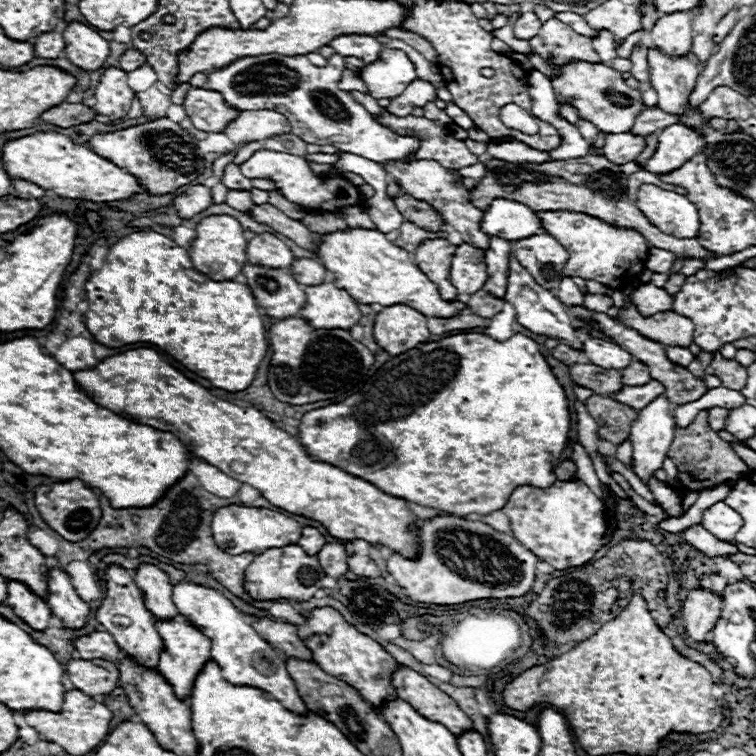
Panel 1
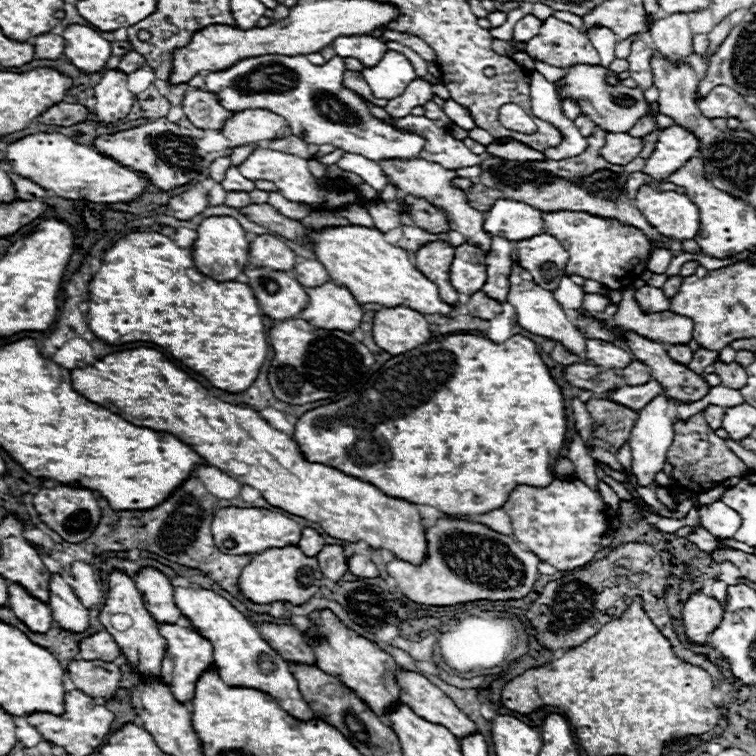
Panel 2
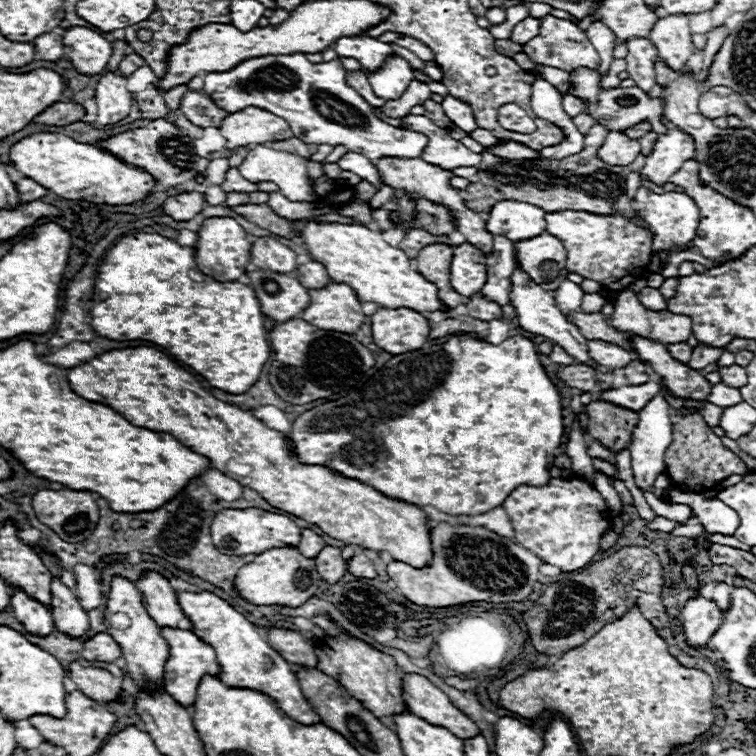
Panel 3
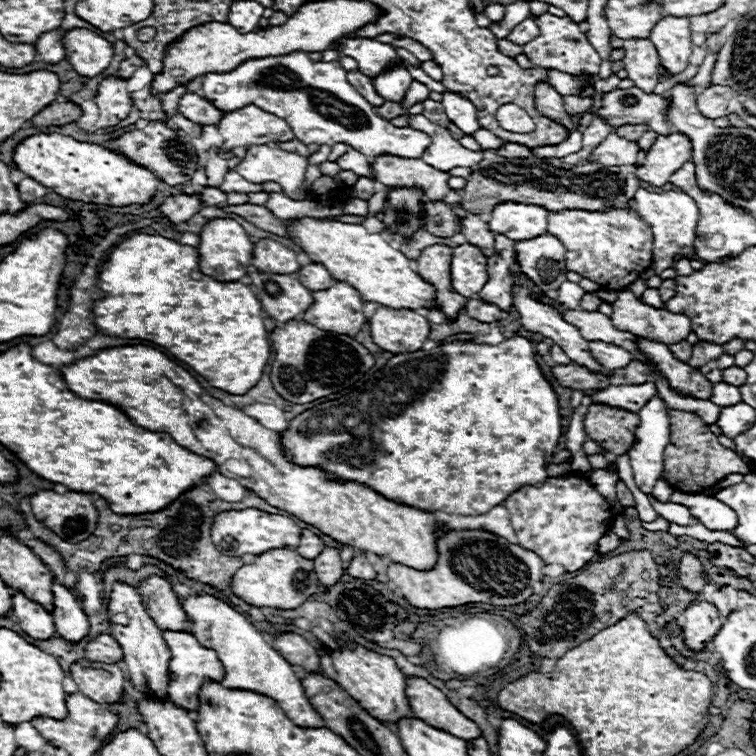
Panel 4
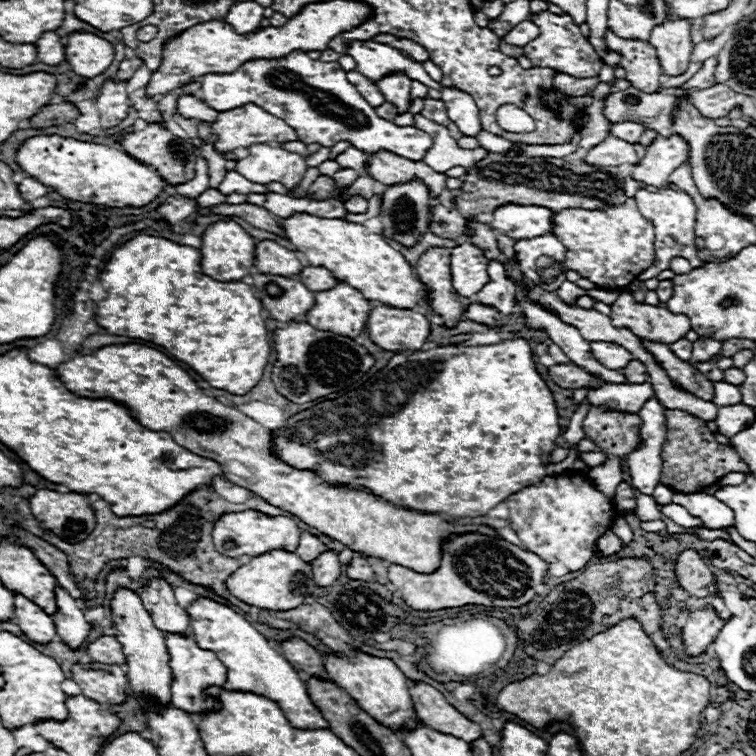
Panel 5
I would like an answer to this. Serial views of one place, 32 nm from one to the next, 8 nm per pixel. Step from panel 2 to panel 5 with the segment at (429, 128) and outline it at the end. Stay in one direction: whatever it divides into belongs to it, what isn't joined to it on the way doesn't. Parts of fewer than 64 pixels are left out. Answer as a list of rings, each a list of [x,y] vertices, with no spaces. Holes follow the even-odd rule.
[[[420,114],[414,116],[414,128],[418,130],[424,130],[432,136],[434,140],[434,146],[426,152],[424,156],[424,162],[428,166],[432,166],[434,170],[438,172],[446,172],[454,166],[464,166],[464,168],[470,168],[474,166],[478,160],[482,160],[486,156],[486,150],[484,148],[476,148],[476,150],[464,150],[458,146],[458,142],[450,136],[448,128],[446,126],[440,126]]]

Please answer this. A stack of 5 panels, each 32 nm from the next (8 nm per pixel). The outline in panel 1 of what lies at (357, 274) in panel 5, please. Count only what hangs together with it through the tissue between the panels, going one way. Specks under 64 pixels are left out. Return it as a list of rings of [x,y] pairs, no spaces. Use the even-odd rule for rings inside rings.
[[[346,228],[342,232],[324,234],[318,256],[322,264],[336,276],[336,284],[360,304],[410,304],[410,308],[418,308],[418,312],[426,312],[426,316],[436,318],[454,318],[462,308],[466,308],[466,304],[458,298],[452,302],[444,300],[436,284],[430,282],[428,276],[410,260],[410,254],[388,242],[378,230]]]

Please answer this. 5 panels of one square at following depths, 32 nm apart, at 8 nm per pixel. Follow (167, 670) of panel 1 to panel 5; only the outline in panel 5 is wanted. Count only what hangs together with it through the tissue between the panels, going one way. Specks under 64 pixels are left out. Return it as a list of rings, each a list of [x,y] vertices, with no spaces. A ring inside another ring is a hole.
[[[166,632],[166,646],[170,648],[170,670],[172,670],[170,696],[172,696],[172,704],[176,708],[182,708],[184,712],[190,712],[190,714],[200,714],[202,710],[216,708],[218,702],[204,696],[204,690],[208,686],[222,686],[226,682],[226,668],[216,658],[216,654],[200,648],[196,644],[196,640],[186,636],[186,634]]]

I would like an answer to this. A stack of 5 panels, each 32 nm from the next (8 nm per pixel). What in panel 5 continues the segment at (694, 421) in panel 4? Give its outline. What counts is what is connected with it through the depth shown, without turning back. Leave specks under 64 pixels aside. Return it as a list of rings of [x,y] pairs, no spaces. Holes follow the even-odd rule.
[[[668,410],[668,440],[662,450],[662,482],[676,492],[700,492],[706,486],[716,484],[728,472],[744,472],[748,474],[748,464],[736,454],[734,448],[716,442],[714,434],[708,430],[706,422],[682,412]]]

